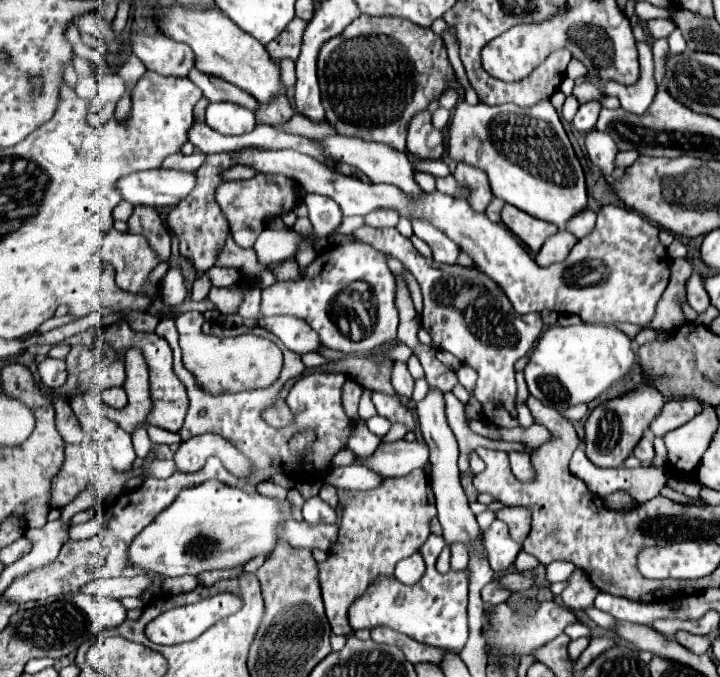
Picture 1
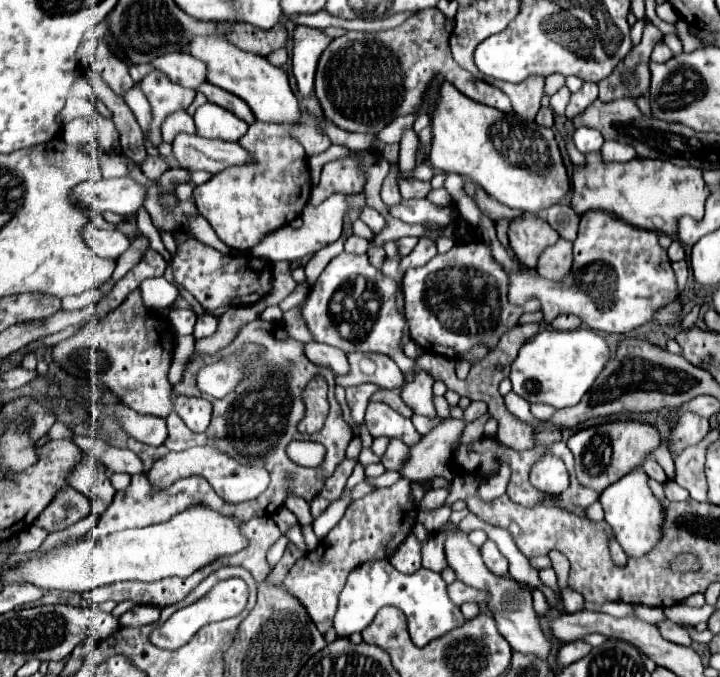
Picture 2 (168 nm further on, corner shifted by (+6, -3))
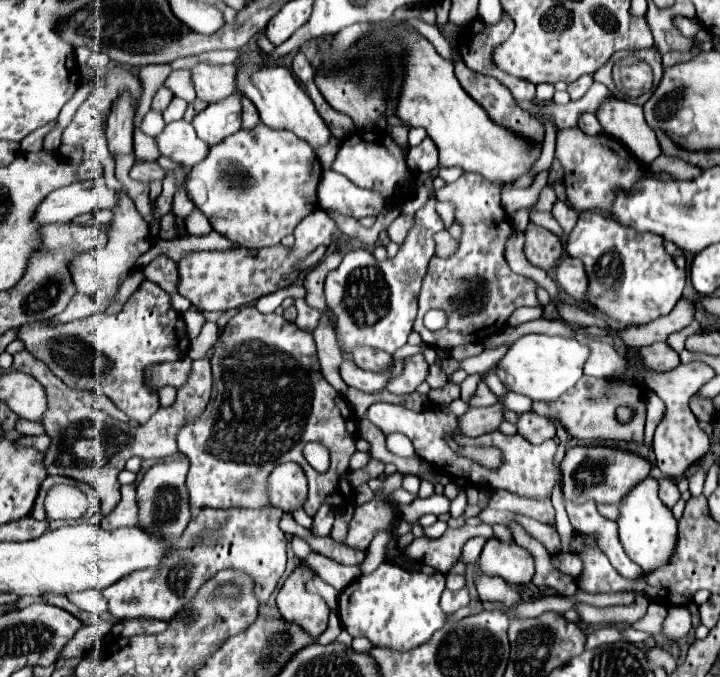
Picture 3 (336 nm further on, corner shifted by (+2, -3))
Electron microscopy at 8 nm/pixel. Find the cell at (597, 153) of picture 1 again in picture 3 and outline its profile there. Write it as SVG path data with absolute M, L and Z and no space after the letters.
M590 114L582 116L582 120L578 120L578 128L580 128L584 134L588 134L588 136L598 136L598 134L602 134L602 124L598 122L596 116L590 116Z

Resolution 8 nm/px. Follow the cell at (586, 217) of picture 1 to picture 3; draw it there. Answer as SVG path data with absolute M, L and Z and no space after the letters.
M556 200L554 208L552 208L552 214L554 214L556 222L562 226L564 236L568 236L572 232L574 224L578 222L578 212L574 208L570 208L564 200Z

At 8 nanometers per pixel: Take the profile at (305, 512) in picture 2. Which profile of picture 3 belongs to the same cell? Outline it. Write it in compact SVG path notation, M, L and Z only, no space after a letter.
M284 462L276 466L268 478L268 492L272 506L284 512L302 508L308 496L308 482L304 470L294 462Z

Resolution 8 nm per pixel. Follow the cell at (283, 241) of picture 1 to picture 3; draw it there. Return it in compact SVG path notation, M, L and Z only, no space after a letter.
M324 170L318 184L318 200L320 208L326 212L364 218L378 216L388 206L390 198L374 190L362 190L338 172Z

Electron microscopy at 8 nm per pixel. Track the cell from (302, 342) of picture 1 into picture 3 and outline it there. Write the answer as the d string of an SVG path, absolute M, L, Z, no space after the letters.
M342 358L340 376L348 386L354 386L354 388L358 388L362 392L376 392L376 390L386 388L386 384L388 384L388 376L366 372L366 370L358 368L354 362L350 362L346 358Z

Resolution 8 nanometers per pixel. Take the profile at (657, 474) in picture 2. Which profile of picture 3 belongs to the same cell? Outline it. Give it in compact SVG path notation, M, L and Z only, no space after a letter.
M662 476L662 478L660 478L660 500L662 500L668 508L672 508L672 506L678 502L678 498L680 498L680 492L678 492L678 488L676 488L676 482L674 482L672 478Z

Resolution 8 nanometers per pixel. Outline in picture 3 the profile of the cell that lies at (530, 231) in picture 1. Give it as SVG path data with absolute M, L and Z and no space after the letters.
M528 224L524 234L526 234L524 254L530 260L530 264L542 270L550 270L562 256L562 240L550 230L536 224Z

